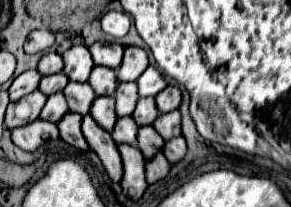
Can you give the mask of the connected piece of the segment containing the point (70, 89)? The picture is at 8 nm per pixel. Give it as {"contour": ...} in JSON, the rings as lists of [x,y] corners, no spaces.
{"contour":[[[68,82],[68,86],[64,88],[64,96],[68,100],[68,108],[72,112],[78,112],[82,116],[88,114],[92,100],[96,98],[94,90],[84,82],[84,84],[76,84],[76,82]]]}

